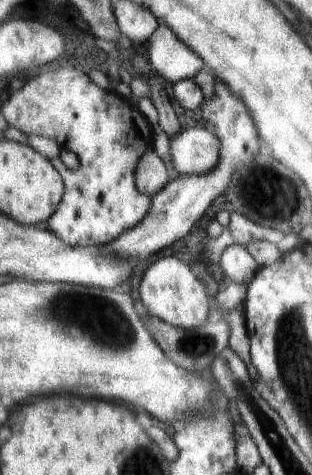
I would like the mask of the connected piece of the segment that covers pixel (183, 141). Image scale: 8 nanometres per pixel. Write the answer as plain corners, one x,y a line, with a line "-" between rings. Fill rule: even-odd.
191,123
169,141
173,168
180,175
205,175
217,167
220,141
205,126

